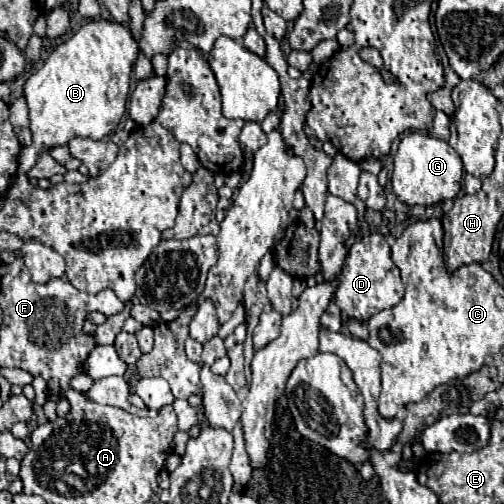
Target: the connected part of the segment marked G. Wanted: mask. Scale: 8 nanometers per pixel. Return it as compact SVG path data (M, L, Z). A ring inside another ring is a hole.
M409 133L401 139L399 149L395 153L395 167L391 175L393 183L393 193L401 203L407 205L435 205L445 199L457 197L461 191L461 177L463 177L463 163L457 151L449 147L447 141L441 141L431 135L423 133Z

